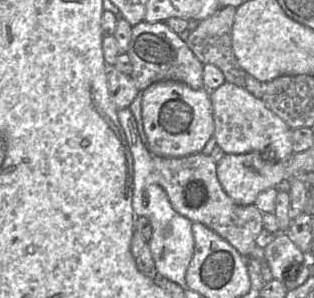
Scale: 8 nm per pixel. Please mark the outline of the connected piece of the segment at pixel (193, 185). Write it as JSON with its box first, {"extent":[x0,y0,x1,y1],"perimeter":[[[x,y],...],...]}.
{"extent":[152,152,263,257],"perimeter":[[[202,152],[186,157],[153,156],[152,183],[158,184],[167,193],[172,208],[192,223],[201,223],[230,243],[243,257],[249,257],[256,238],[263,228],[263,213],[255,204],[243,206],[235,203],[223,190],[217,178],[217,164],[210,155]]]}

